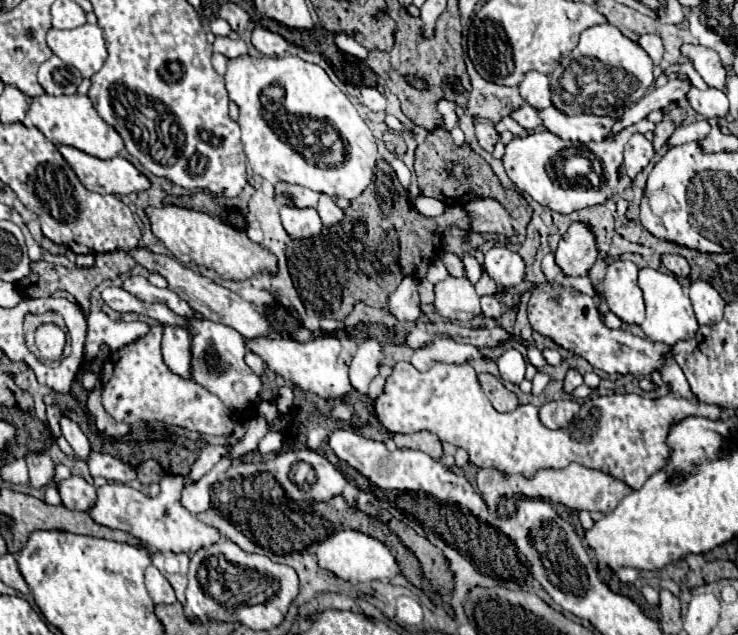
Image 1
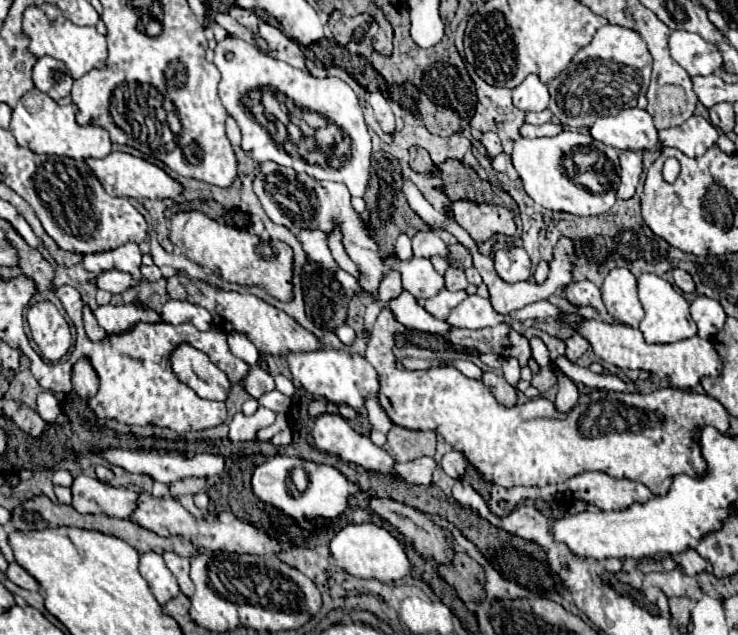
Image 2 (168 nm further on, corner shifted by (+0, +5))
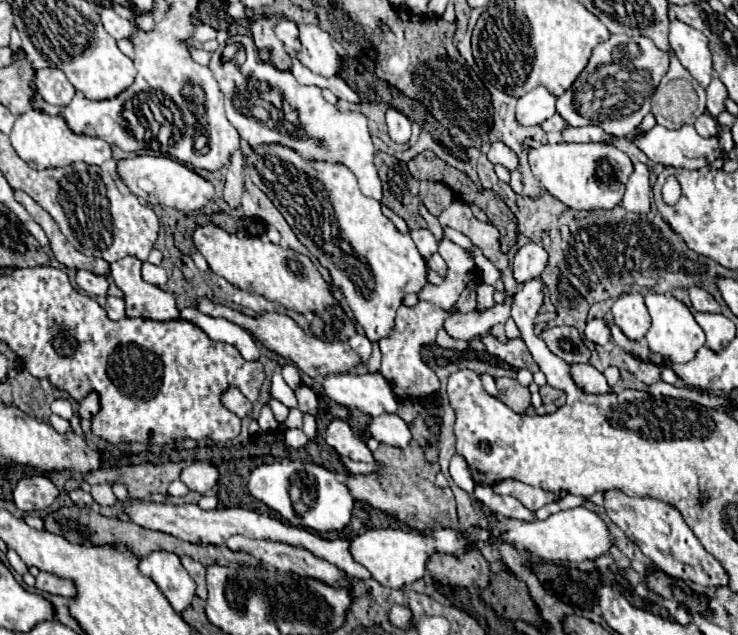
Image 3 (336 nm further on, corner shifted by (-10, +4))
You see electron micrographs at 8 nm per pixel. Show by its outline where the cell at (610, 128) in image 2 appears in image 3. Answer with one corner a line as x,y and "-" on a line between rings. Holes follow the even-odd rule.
655,124
647,132
637,132
629,138
639,150
643,150
653,162
659,162
663,166
681,166
681,168
701,168
711,164
715,158
721,156
717,138
701,138
693,126
683,126
679,130
669,130
661,124

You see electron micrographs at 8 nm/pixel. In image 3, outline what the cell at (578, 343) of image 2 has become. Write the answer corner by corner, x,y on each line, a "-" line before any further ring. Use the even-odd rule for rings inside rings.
597,318
597,320
587,322
585,338
587,338
589,342
595,342
595,344
597,344
597,342
609,342
611,332
609,332
609,328
607,328
605,320
603,320
603,318

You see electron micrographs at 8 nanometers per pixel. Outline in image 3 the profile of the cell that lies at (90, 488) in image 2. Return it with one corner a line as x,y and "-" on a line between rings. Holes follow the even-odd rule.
149,500
143,502
125,502
125,514
129,516
129,520
133,524
139,524
143,528
149,530
161,530
167,534
173,534
181,540
187,542
195,542
195,544
225,544
225,540
233,534
243,534
249,538
267,538
267,540
279,540
279,542
287,542
293,546
303,546
309,552
313,552
315,556
335,564
337,568
341,568
347,576
353,578
369,578
369,570
363,568
361,564
357,564
351,554
349,554
349,542
347,540
323,540
317,534
311,534
305,528
297,528
297,526
287,526
281,520
269,518
269,516
261,516
253,510
243,510
243,508
215,508
215,510
201,510
197,504
155,504

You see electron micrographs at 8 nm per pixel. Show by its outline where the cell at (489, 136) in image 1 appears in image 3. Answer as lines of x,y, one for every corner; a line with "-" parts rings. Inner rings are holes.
493,142
489,152
487,152
487,158
493,164
503,164
507,170
515,170
519,166
515,152
511,152
511,148
507,148
503,142

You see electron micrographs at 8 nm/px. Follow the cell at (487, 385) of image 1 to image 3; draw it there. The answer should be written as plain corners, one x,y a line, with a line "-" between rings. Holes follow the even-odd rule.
497,378
497,390
497,398
519,414
523,414
531,404
531,392
515,378

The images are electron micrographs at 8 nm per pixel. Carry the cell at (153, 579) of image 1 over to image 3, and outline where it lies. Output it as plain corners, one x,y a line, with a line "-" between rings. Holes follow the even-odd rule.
151,552
149,556
141,558
139,570
159,586
175,612
181,614
191,604
195,596
195,582
183,568
179,556
173,552

